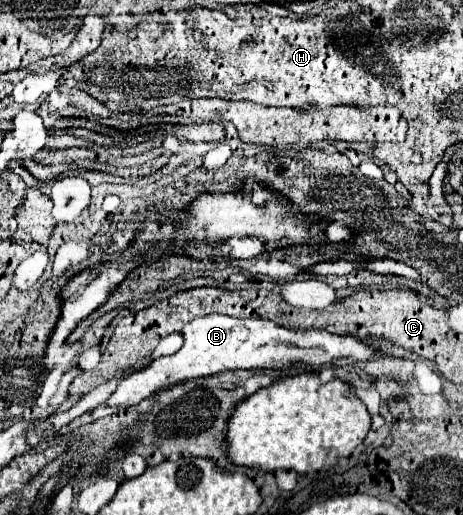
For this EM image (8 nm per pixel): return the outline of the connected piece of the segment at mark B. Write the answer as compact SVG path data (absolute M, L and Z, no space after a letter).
M209 314L195 318L191 324L187 324L181 330L185 342L181 350L173 356L161 356L151 362L145 370L139 370L137 374L129 374L123 378L117 386L117 390L107 398L107 402L99 404L95 410L83 414L83 418L75 418L69 426L65 426L59 434L65 436L73 430L77 430L83 424L95 422L103 416L117 414L123 408L129 408L133 404L139 404L141 400L153 396L155 392L173 386L175 382L191 380L191 378L201 378L201 376L211 376L219 374L225 370L255 370L255 368L285 368L293 364L309 364L309 366L323 366L323 364L333 364L333 366L349 366L365 360L373 360L379 356L387 356L379 348L369 346L367 342L353 338L353 336L337 336L327 330L289 330L283 328L271 320L261 320L261 318L231 318L223 314Z

